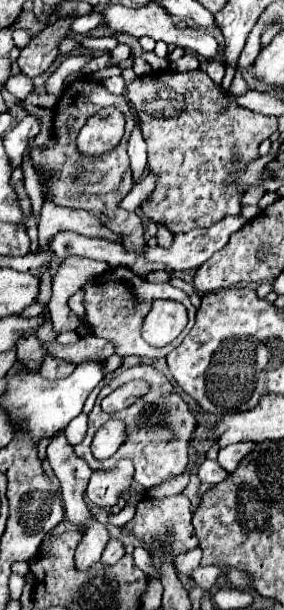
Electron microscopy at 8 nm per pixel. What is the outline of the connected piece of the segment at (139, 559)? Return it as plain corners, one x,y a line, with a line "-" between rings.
136,547
134,549
134,553
132,553
132,557
134,557
134,563
148,575
148,577
156,577
154,573
156,573
156,569
152,567
152,561
150,561
150,557
148,557
148,551
144,549
144,547

